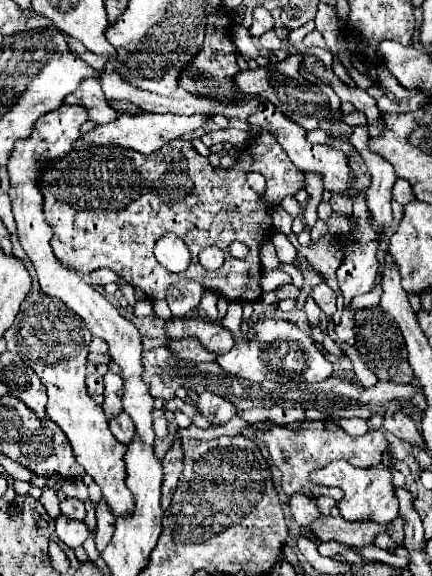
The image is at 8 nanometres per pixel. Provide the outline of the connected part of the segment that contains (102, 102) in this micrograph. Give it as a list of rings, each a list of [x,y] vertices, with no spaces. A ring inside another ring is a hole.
[[[96,78],[84,80],[76,92],[66,96],[64,102],[66,104],[82,104],[88,110],[90,120],[96,124],[106,124],[106,122],[112,122],[118,118],[118,114],[114,114],[114,108],[110,108]]]

